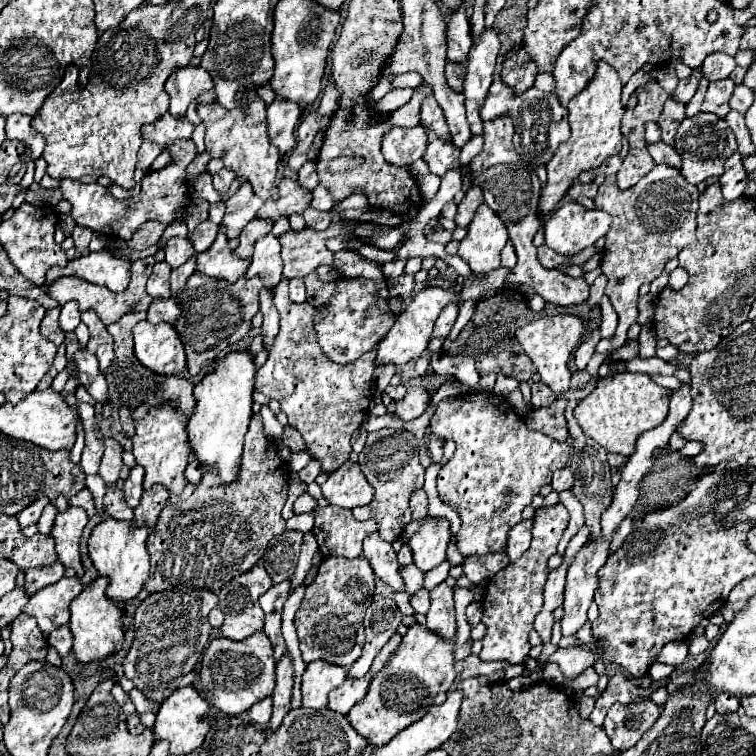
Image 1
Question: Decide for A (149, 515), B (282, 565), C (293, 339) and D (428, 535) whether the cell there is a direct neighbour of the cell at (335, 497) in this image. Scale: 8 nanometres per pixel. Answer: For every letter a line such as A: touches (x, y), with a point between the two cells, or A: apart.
A: apart
B: apart
C: touches (341, 466)
D: apart

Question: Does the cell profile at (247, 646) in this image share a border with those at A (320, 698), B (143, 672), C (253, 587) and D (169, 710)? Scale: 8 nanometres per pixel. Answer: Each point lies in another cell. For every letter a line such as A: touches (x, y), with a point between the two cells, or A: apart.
A: apart
B: touches (203, 654)
C: touches (241, 640)
D: touches (203, 696)

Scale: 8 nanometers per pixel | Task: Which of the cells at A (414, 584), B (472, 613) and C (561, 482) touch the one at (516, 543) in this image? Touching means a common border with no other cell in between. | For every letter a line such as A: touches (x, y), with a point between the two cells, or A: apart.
A: apart
B: apart
C: apart

